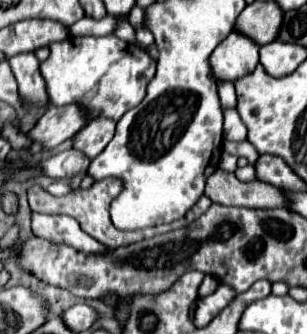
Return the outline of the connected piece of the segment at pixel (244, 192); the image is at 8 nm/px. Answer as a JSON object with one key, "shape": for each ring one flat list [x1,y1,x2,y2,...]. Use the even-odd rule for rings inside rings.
{"shape":[[220,167,210,175,210,185,206,185,204,193,220,205,240,205,250,209,276,209,286,205,282,203,282,189,262,181,242,183,234,173]]}

